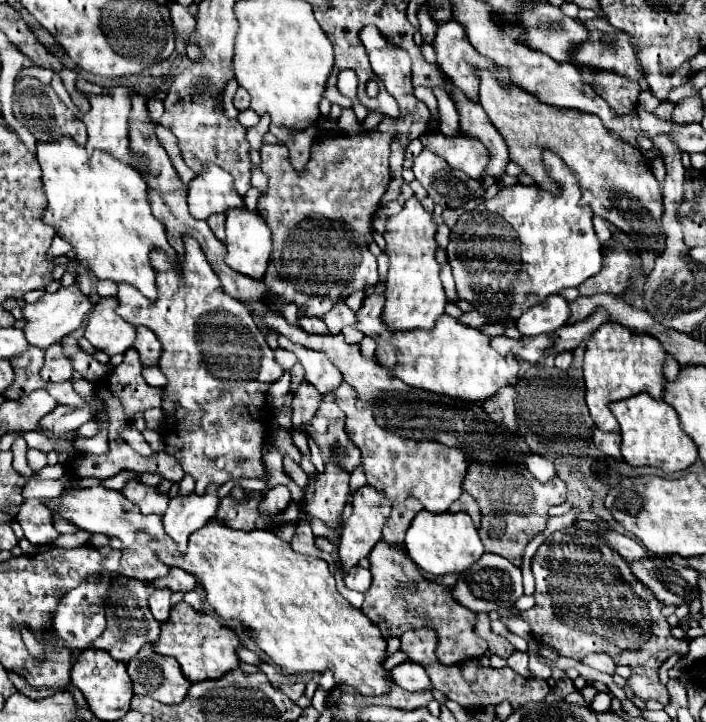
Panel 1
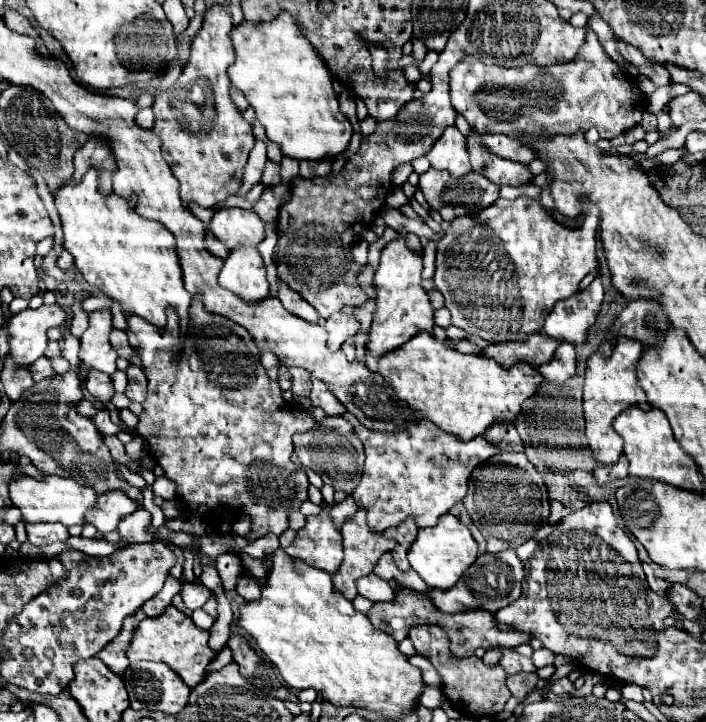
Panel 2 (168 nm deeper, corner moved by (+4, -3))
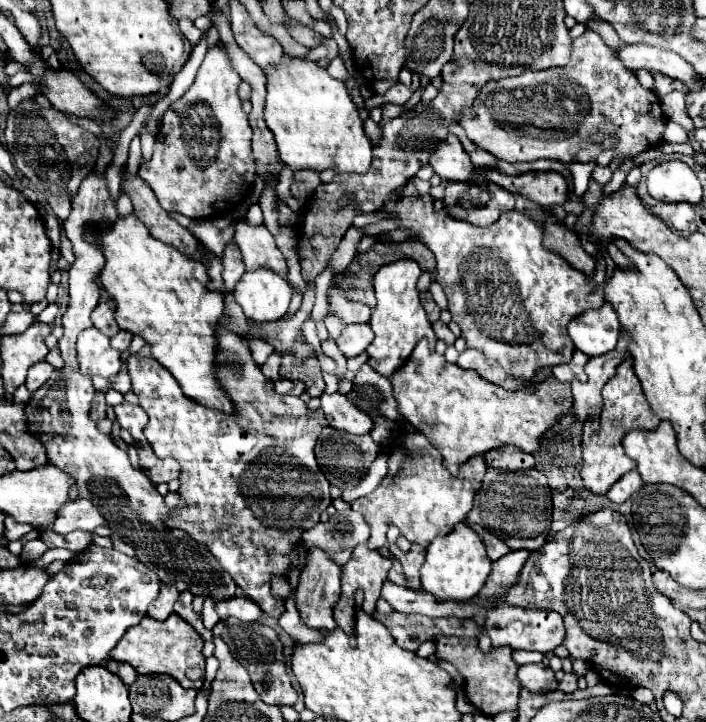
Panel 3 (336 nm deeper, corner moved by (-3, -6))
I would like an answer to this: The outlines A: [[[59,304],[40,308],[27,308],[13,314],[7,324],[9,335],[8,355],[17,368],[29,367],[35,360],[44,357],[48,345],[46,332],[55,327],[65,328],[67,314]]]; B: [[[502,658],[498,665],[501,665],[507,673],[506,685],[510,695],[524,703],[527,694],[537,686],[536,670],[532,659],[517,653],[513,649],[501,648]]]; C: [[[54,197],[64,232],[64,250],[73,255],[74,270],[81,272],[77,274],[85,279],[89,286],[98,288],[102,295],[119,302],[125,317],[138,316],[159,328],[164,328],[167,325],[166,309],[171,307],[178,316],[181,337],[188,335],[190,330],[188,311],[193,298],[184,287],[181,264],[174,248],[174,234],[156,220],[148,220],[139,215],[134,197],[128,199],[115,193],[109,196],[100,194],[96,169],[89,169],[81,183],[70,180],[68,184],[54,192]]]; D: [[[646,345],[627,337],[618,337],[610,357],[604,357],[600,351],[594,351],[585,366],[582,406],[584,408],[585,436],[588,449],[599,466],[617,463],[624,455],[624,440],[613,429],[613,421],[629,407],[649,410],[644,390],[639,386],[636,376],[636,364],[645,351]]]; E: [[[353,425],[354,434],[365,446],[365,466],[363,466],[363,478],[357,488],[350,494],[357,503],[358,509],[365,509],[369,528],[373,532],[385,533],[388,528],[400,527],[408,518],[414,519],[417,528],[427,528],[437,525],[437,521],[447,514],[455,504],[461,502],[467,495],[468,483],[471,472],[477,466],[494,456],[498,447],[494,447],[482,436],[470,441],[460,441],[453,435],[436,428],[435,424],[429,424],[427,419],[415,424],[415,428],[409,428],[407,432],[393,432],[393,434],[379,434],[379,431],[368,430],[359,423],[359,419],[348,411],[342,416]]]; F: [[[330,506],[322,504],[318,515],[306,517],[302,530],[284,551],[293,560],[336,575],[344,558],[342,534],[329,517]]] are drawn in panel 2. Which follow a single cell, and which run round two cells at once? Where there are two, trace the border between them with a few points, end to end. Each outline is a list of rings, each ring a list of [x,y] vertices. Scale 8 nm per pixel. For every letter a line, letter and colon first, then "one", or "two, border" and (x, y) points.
A: one
B: two, border (535, 673), (518, 671), (515, 674), (508, 675)
C: one
D: one
E: one
F: one

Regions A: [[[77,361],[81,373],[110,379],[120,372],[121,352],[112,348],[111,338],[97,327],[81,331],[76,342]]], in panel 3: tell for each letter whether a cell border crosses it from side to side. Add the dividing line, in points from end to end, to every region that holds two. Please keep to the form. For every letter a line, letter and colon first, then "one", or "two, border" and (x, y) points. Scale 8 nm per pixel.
A: one

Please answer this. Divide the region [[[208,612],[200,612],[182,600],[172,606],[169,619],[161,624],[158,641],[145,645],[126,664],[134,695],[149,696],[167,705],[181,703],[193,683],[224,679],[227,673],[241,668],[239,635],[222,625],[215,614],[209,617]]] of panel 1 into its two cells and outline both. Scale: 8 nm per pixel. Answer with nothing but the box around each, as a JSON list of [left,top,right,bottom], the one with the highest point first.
[[152,600,241,684],[126,645,192,705]]

